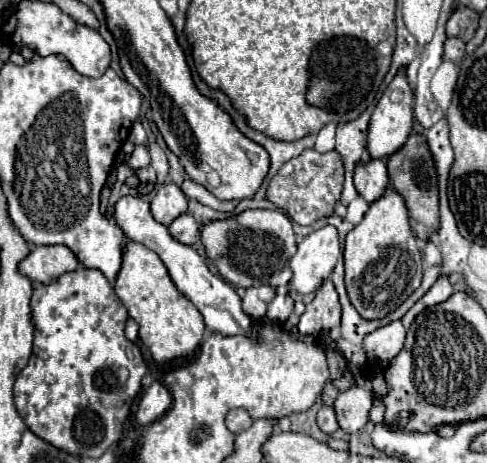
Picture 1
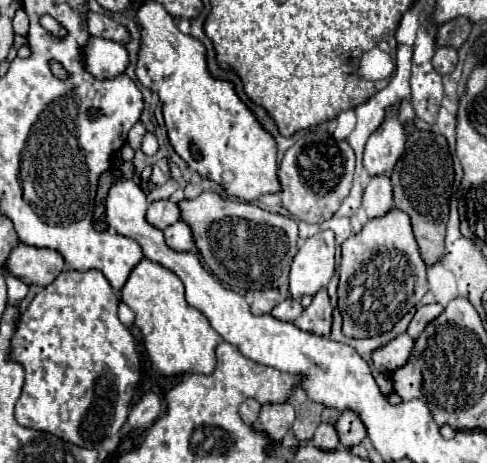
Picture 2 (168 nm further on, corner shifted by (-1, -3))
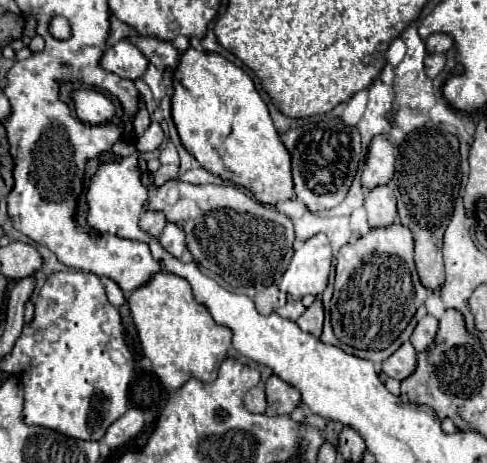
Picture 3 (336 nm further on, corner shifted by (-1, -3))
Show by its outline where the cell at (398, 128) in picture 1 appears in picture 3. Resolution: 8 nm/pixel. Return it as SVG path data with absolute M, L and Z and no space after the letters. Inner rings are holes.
M378 135L370 143L368 159L362 171L362 185L374 189L378 185L388 185L394 175L394 145L386 135Z

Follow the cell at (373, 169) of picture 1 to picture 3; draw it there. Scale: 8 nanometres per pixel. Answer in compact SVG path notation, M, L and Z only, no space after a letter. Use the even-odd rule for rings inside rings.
M388 185L376 187L366 195L366 211L370 227L388 227L396 221L396 197Z

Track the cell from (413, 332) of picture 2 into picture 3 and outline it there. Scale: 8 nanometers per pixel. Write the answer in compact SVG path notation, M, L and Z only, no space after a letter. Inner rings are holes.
M426 315L424 319L418 321L414 333L412 333L412 345L414 349L420 353L420 351L426 351L432 343L434 343L434 337L436 337L436 331L438 331L438 319L432 317L432 315Z

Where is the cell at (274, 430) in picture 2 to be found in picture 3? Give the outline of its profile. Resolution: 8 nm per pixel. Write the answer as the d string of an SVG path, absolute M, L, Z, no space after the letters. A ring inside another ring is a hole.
M270 375L266 379L266 399L268 415L290 415L292 409L300 405L300 391L280 377Z

